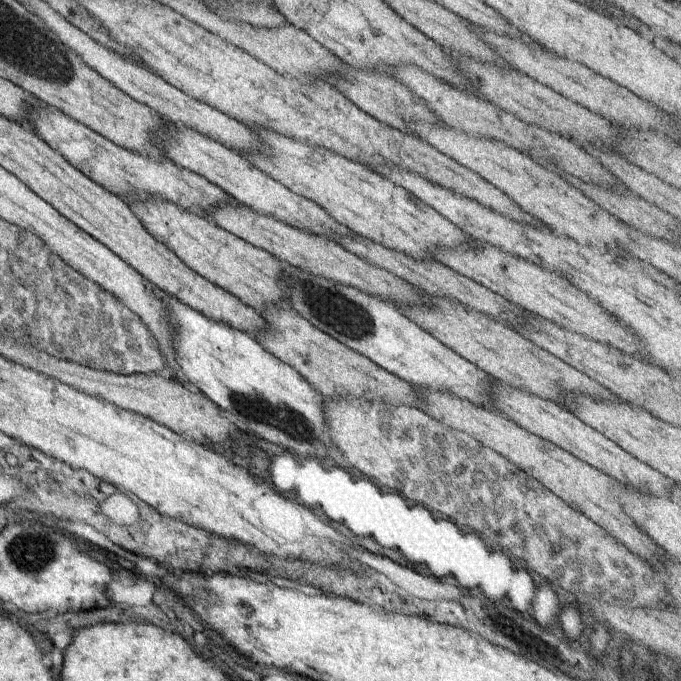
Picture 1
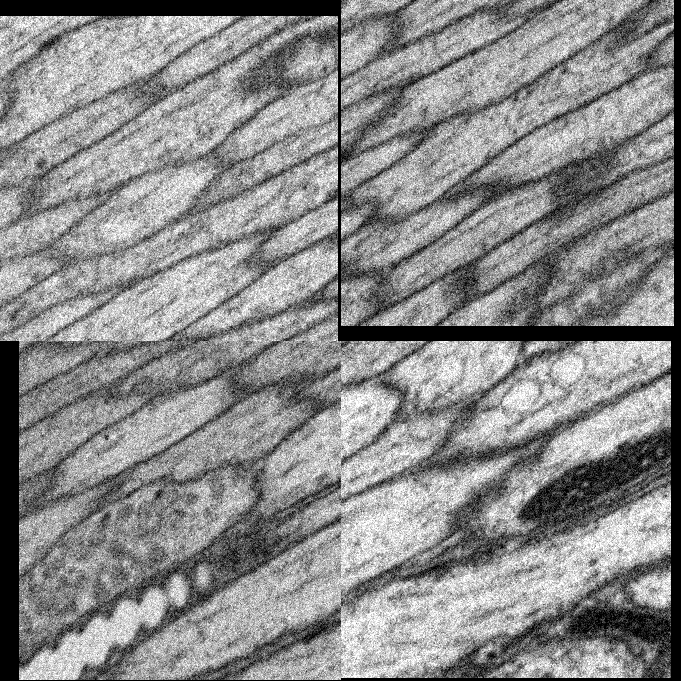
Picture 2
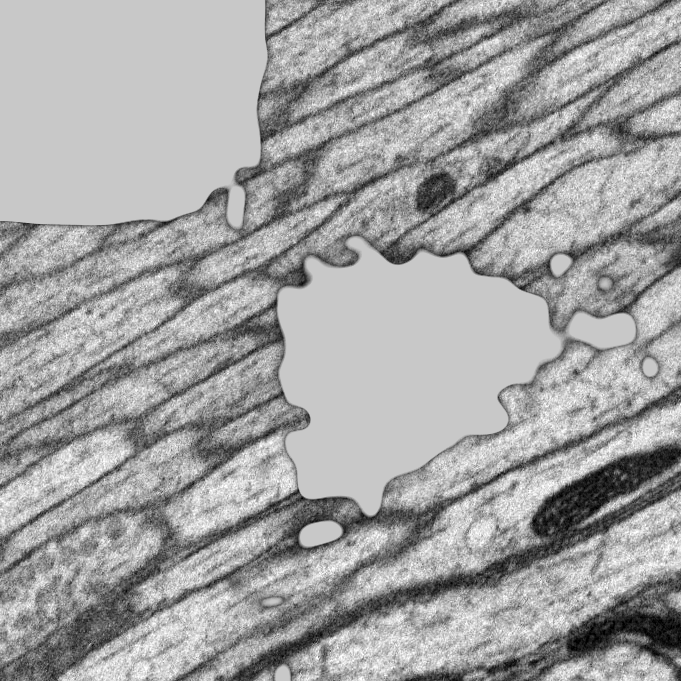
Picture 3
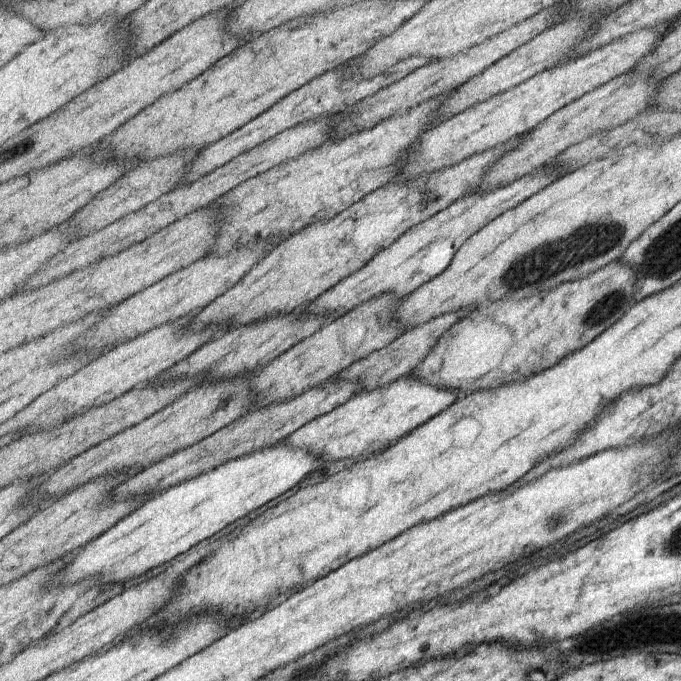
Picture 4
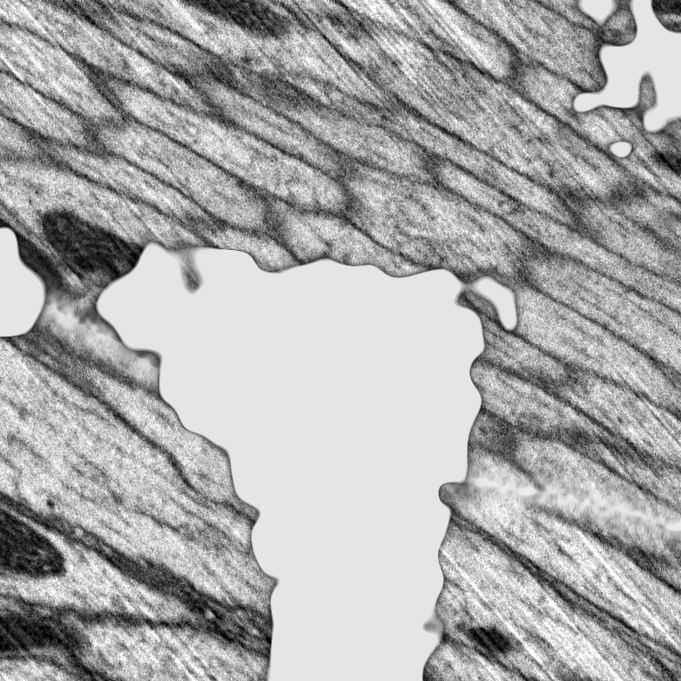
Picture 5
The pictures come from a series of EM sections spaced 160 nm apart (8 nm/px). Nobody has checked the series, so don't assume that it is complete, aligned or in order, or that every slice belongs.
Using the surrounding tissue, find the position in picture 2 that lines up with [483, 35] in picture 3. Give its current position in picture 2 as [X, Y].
[475, 20]

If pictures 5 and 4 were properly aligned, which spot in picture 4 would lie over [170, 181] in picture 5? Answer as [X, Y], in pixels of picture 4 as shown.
[502, 184]

